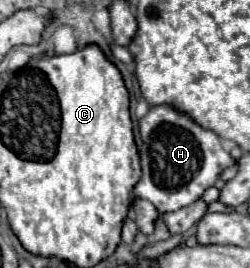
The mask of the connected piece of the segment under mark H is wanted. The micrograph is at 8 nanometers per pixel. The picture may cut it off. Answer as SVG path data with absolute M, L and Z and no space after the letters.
M171 104L151 106L139 122L139 134L143 140L139 148L143 174L133 192L137 198L149 200L161 214L199 200L201 194L215 184L219 172L233 164L231 154L225 152L215 132L201 128L191 116Z

